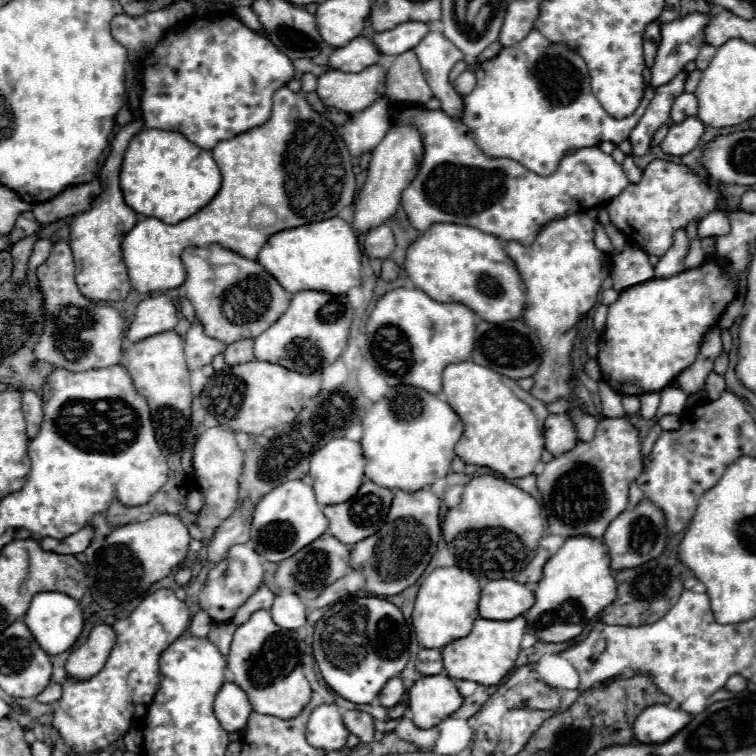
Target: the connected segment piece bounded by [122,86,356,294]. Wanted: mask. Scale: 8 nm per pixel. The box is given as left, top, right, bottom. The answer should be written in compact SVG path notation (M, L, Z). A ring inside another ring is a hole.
M286 86L274 94L274 112L264 126L220 142L212 150L212 156L224 180L208 206L172 226L158 218L140 218L124 236L122 258L136 292L148 294L178 288L186 280L180 254L188 246L220 244L254 260L274 232L334 218L356 196L356 178L348 148L334 134L334 126L306 98L296 98L296 92ZM258 206L266 206L272 214L264 226L252 222Z

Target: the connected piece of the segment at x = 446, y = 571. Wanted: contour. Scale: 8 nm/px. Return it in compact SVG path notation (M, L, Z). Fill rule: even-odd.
M458 566L436 568L434 572L430 572L420 584L412 612L412 622L418 642L424 648L442 648L452 640L468 636L474 620L478 618L478 596L480 596L480 586L478 580L470 576L470 572Z

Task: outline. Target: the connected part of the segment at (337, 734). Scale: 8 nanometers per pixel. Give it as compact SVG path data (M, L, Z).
M324 704L312 710L306 726L306 740L314 748L342 750L348 738L348 730L342 724L342 712L336 704Z

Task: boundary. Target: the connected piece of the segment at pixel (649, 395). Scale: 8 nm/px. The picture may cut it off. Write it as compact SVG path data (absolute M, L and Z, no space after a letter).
M646 392L640 396L640 402L642 402L642 416L654 418L660 404L660 392Z

